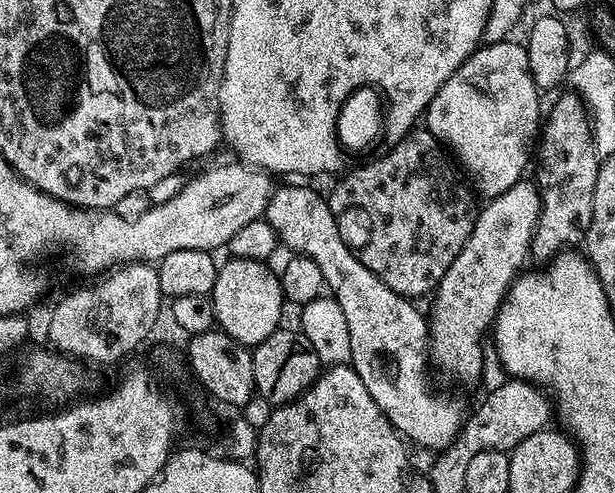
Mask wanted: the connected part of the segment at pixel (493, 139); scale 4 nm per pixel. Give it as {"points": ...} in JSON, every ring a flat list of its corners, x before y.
{"points":[[511,42,488,43,476,49,460,65,457,73,453,73,453,77,441,85,437,97,433,97,425,112,426,130,445,144,446,150,458,160,461,167,463,162,462,170,471,174,470,182,484,200,495,199,524,178,527,158,530,155,532,158,533,144,541,131,541,92,531,76,526,46,522,42]]}

